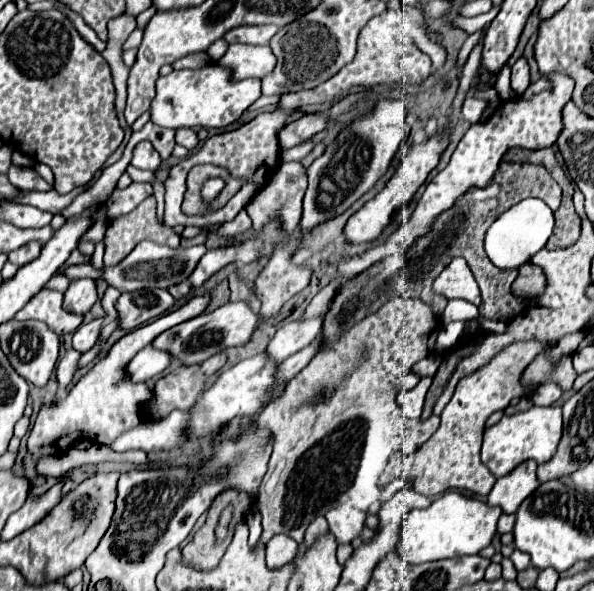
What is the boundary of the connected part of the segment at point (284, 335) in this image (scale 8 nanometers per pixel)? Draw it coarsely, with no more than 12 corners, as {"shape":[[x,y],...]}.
{"shape":[[327,311],[285,323],[267,347],[281,363],[319,335]]}

